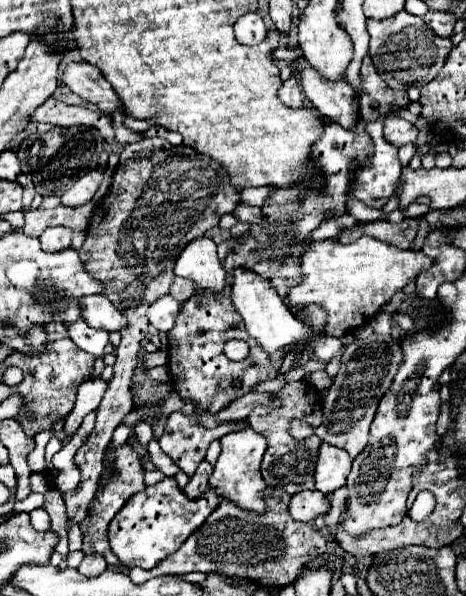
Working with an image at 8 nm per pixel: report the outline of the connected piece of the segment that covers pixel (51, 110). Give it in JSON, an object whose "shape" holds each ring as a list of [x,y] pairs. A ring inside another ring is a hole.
{"shape":[[[54,96],[46,98],[44,104],[36,108],[36,112],[30,116],[32,122],[50,122],[50,124],[60,124],[60,126],[74,126],[74,124],[84,124],[84,126],[94,126],[100,130],[106,142],[114,144],[114,130],[112,130],[112,120],[110,116],[102,112],[94,112],[82,106],[68,106]]]}

